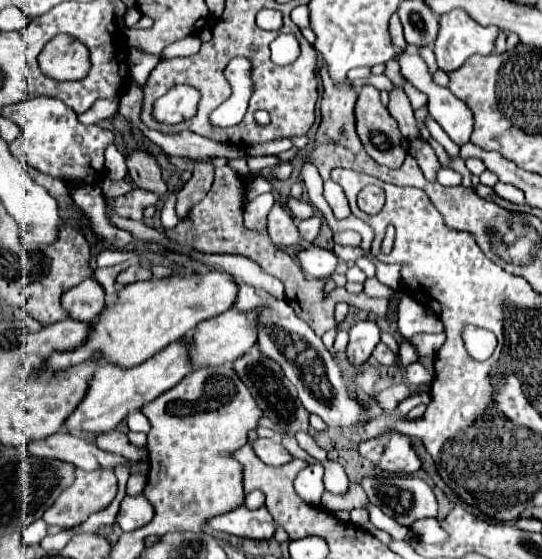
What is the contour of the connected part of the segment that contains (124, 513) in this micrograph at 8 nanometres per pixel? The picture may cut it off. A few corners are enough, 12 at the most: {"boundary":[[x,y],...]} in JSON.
{"boundary":[[127,495],[117,513],[123,531],[135,531],[153,519],[143,495]]}

